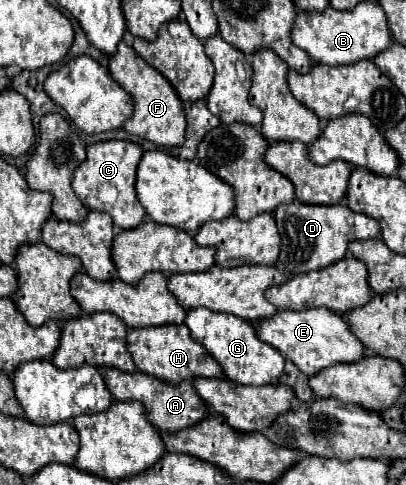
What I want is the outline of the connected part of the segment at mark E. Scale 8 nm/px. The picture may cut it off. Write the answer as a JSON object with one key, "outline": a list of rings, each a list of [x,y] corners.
{"outline":[[[322,307],[322,309],[306,309],[306,311],[278,311],[278,315],[260,321],[258,335],[272,347],[276,347],[286,359],[292,359],[294,365],[306,373],[308,377],[318,375],[322,369],[336,363],[356,363],[364,359],[364,345],[350,331],[348,321]]]}

